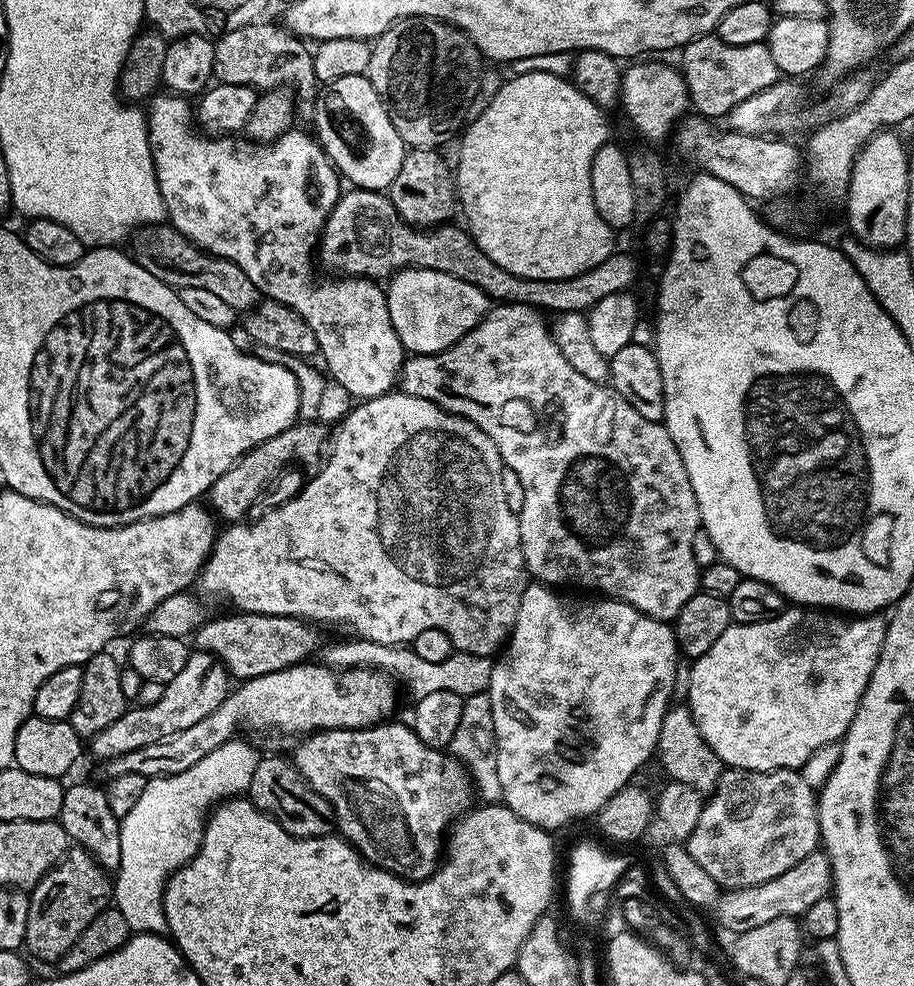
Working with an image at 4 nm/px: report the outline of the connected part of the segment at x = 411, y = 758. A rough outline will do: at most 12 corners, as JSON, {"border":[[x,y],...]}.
{"border":[[407,723],[305,735],[290,759],[367,863],[425,880],[473,807]]}

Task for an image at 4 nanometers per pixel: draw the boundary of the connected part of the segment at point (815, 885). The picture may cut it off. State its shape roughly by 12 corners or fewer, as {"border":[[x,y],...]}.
{"border":[[817,850],[770,882],[721,891],[714,911],[732,934],[802,918],[833,888]]}

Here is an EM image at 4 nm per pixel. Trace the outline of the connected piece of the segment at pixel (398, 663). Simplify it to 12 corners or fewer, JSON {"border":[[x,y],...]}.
{"border":[[359,638],[323,649],[337,669],[379,668],[413,697],[487,693],[493,661],[453,651],[422,662],[411,647]]}

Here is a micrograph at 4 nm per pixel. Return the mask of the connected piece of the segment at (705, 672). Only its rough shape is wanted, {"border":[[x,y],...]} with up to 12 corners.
{"border":[[785,607],[691,661],[686,707],[728,768],[843,741],[880,614]]}

